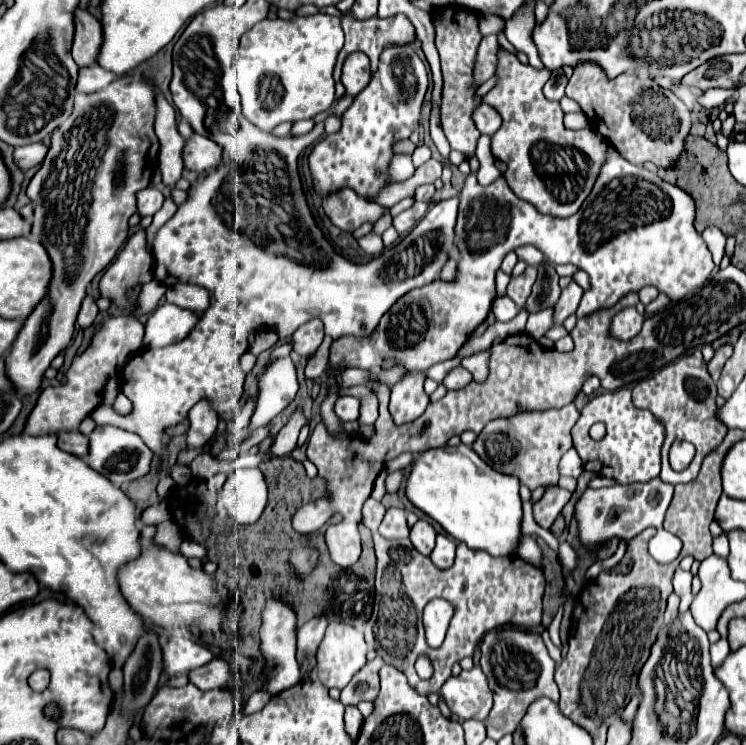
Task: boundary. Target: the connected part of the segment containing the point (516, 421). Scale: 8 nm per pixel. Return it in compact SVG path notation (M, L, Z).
M566 404L560 410L544 412L518 412L508 418L492 420L472 444L472 450L498 472L520 476L520 482L530 490L538 486L550 486L558 482L558 462L566 450L572 448L570 430L576 424L580 412L574 404Z

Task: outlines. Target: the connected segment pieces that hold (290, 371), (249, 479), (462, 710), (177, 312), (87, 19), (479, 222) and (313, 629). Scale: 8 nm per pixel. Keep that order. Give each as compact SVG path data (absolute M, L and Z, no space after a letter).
M292 358L272 360L258 376L258 400L250 428L260 428L278 416L298 392L296 364Z
M260 468L234 470L222 492L220 502L238 524L254 524L264 512L268 488Z
M478 666L468 672L462 670L456 678L448 678L440 692L450 710L464 720L486 720L492 710L492 690Z
M160 304L146 320L144 346L160 348L184 340L198 324L198 316L172 304Z
M76 10L76 34L72 44L72 58L78 68L88 68L96 64L98 52L102 46L102 26L86 10Z
M608 152L608 160L590 196L582 204L580 212L570 218L552 218L540 214L532 204L528 204L526 200L518 198L512 192L504 174L498 180L494 180L490 186L480 186L476 174L470 174L460 192L460 212L456 224L456 246L462 254L462 260L458 264L458 280L452 284L444 284L442 280L436 280L436 284L428 284L424 288L408 292L408 296L402 296L382 316L380 324L368 338L350 338L350 336L338 338L330 346L328 368L330 364L344 370L346 368L370 370L370 366L404 366L406 368L404 380L410 382L414 380L418 388L422 388L426 380L424 372L438 362L454 358L456 352L466 344L474 328L486 320L492 300L496 298L494 274L500 268L502 258L508 252L526 244L536 246L546 256L546 260L554 264L574 264L576 268L588 272L590 290L586 290L582 296L582 302L576 310L578 318L590 316L600 308L612 308L614 304L618 304L620 298L624 298L630 292L638 292L644 286L654 286L662 294L666 294L672 302L678 302L704 288L704 284L710 280L710 274L714 270L714 262L708 252L708 246L694 228L694 218L696 218L696 204L688 192L664 182L662 178L658 178L656 174L648 172L642 166L630 164L616 152Z
M316 618L316 620L310 620L306 622L304 626L298 628L298 650L296 650L296 658L298 658L298 664L302 666L302 662L306 662L304 658L306 656L316 656L318 652L318 646L324 638L324 632L326 632L326 618Z

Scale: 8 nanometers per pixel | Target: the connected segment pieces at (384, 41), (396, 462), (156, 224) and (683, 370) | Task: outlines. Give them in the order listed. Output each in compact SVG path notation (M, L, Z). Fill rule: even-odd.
M348 11L341 17L341 26L346 34L346 42L344 42L344 48L340 50L338 62L334 66L334 80L340 78L342 62L350 52L360 50L360 52L368 54L372 72L376 72L378 58L384 48L388 48L392 44L406 46L416 40L414 26L404 14L396 14L396 16L384 18L384 20L378 16L368 18L368 20L356 20Z
M403 453L398 458L391 460L390 462L387 462L384 469L388 473L404 469L406 467L411 466L413 460L414 458L412 453Z
M168 196L164 200L164 206L154 214L154 220L152 220L152 224L146 228L146 240L148 240L148 252L152 254L152 244L154 244L154 236L156 236L156 232L176 214L176 210L178 210L178 206L174 204L174 200Z
M692 350L684 356L680 356L680 360L674 360L672 364L664 366L654 378L648 378L644 382L640 382L634 390L632 390L632 400L636 408L648 408L656 420L660 420L660 424L664 426L664 444L662 444L662 472L660 478L668 484L680 484L680 482L690 482L698 476L702 460L720 446L720 442L724 440L728 426L724 422L718 420L718 406L716 406L716 396L718 396L718 388L716 382L710 378L708 370L706 370L706 362L702 358L700 350ZM674 440L686 440L692 442L696 446L696 456L692 460L692 464L682 470L682 472L674 472L670 462L668 462L668 450L670 444Z

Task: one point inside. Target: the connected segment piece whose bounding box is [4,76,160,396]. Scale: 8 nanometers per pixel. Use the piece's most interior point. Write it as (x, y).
(106, 152)

